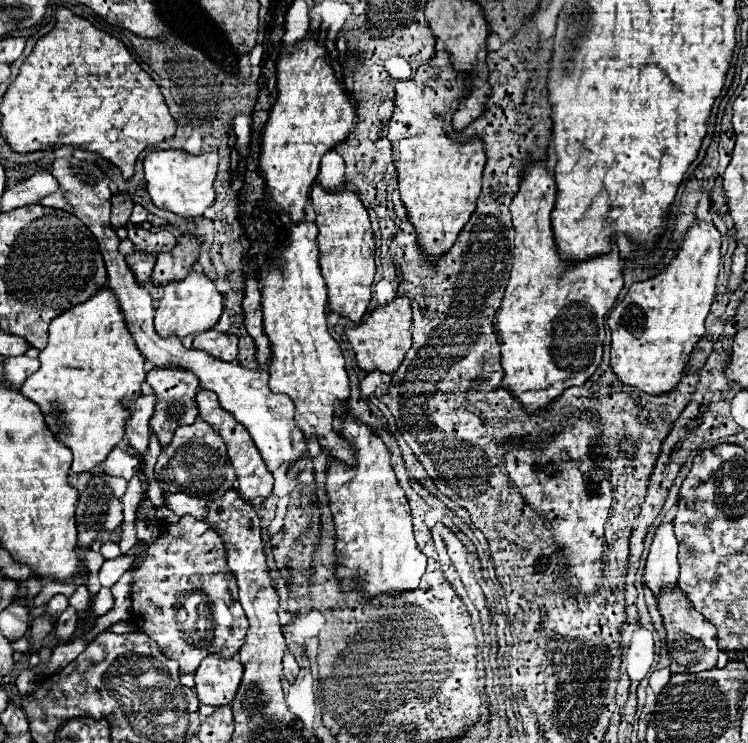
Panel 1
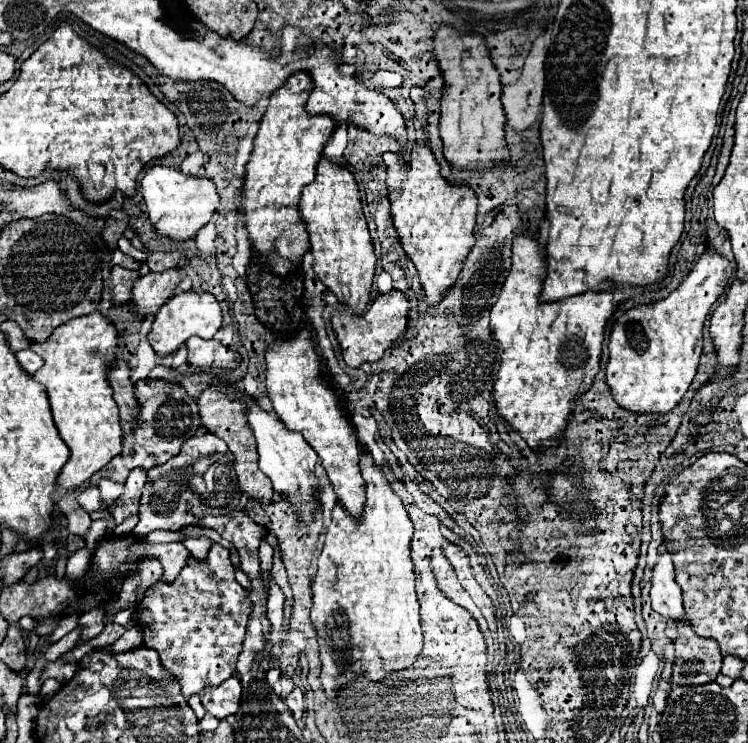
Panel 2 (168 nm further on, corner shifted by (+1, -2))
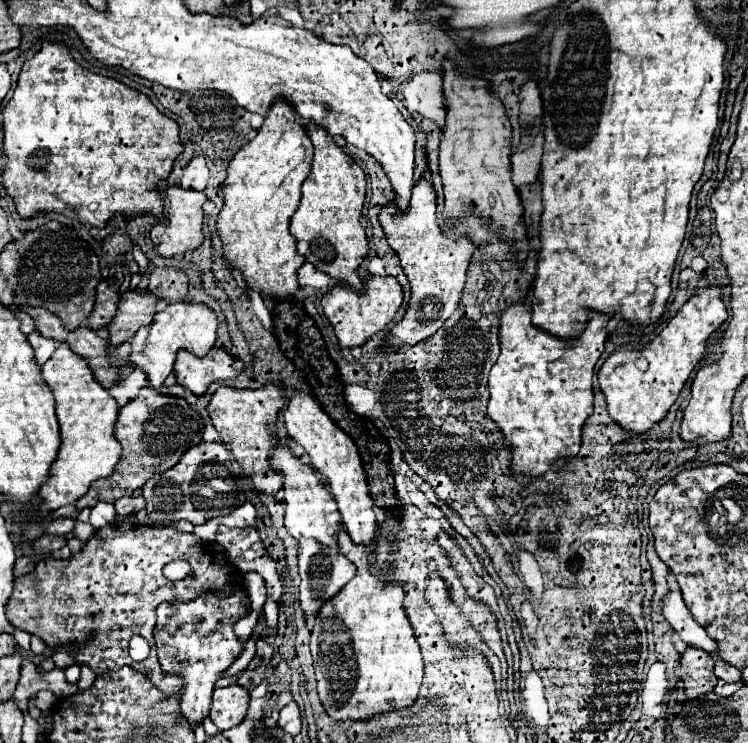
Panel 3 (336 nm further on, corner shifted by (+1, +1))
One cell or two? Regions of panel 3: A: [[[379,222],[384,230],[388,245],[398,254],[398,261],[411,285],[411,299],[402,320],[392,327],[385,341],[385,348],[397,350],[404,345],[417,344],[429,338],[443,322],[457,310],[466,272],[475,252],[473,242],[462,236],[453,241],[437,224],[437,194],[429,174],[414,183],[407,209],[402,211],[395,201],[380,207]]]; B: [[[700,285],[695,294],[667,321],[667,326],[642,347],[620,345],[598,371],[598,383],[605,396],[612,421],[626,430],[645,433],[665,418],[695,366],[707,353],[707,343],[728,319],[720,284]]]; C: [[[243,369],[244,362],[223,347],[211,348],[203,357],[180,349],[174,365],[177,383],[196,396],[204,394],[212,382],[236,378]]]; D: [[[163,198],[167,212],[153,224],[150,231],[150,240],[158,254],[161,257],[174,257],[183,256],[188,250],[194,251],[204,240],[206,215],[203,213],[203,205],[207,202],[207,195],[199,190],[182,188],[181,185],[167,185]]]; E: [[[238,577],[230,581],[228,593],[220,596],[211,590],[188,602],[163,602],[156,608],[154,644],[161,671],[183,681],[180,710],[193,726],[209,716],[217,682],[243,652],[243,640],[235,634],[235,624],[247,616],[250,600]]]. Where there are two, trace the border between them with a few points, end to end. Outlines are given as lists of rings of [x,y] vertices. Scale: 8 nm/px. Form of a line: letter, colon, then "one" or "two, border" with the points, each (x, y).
A: one
B: one
C: one
D: one
E: one

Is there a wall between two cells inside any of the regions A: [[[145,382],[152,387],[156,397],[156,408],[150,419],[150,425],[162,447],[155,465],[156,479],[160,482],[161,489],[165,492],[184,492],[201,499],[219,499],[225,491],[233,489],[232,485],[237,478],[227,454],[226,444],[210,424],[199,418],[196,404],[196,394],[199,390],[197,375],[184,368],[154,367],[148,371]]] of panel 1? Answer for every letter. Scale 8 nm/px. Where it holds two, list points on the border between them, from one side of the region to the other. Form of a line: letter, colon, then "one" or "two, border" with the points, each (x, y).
A: two, border (198, 418), (189, 424), (182, 424), (173, 433), (169, 441), (161, 446)

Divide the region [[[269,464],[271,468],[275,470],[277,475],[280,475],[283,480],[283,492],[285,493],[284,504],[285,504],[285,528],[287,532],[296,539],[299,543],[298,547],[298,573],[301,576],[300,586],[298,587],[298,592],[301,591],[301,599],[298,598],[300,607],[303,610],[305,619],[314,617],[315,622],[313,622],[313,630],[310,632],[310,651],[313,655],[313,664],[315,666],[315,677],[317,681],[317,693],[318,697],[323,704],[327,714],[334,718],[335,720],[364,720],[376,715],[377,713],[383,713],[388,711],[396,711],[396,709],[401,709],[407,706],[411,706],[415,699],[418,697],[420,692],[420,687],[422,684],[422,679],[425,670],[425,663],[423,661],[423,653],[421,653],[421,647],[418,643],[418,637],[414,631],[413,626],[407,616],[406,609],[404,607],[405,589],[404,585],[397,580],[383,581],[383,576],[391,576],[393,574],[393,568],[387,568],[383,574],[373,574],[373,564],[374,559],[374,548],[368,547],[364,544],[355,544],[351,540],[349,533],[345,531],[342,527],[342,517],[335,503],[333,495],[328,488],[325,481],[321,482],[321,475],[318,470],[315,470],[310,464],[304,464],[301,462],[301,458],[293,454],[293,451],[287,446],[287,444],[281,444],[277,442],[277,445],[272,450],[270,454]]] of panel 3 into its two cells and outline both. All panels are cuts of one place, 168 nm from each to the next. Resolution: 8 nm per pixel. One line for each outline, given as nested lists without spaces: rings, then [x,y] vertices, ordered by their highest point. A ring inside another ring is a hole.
[[[277,442],[274,450],[272,450],[272,454],[270,454],[269,464],[283,480],[282,489],[285,493],[284,527],[287,528],[287,532],[299,543],[298,573],[301,576],[301,582],[297,590],[298,592],[301,591],[301,599],[298,598],[298,602],[303,610],[302,613],[305,619],[309,618],[309,616],[315,617],[321,606],[323,606],[324,601],[330,600],[332,596],[335,596],[335,593],[339,592],[340,588],[343,588],[343,585],[353,579],[356,574],[355,564],[352,564],[350,560],[339,553],[338,550],[337,535],[340,529],[343,528],[342,517],[340,516],[337,503],[335,503],[328,485],[325,481],[321,482],[319,471],[315,470],[310,464],[301,462],[301,458],[293,454],[293,451],[287,444]]]
[[[343,528],[337,535],[337,541],[339,553],[355,564],[356,574],[335,596],[324,601],[316,613],[313,630],[310,631],[310,651],[315,666],[316,690],[327,714],[335,720],[364,720],[377,713],[411,706],[420,692],[425,663],[418,637],[404,607],[406,592],[403,583],[383,581],[383,576],[393,574],[393,568],[387,568],[383,574],[373,574],[374,548],[355,544]]]

